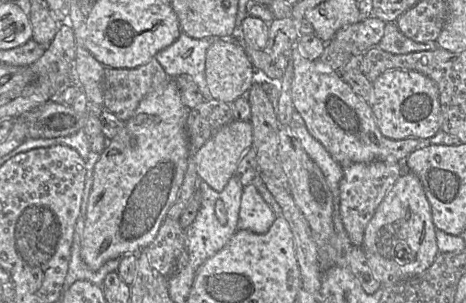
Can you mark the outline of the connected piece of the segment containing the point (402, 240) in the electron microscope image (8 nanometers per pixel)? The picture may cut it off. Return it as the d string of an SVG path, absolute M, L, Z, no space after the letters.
M402 173L376 209L369 221L361 245L375 277L382 285L395 285L426 271L439 254L436 227L433 223L431 205L419 178L411 173Z

